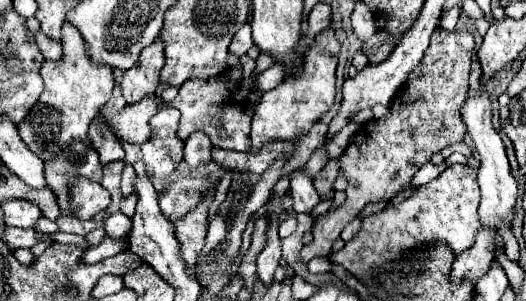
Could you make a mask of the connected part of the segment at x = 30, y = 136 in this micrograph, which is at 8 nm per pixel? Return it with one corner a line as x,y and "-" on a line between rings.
64,23
62,27
62,59
58,61
44,61
40,75
44,79
44,91
38,99
38,103
32,107
26,121
20,123
20,137
28,145
28,149
40,159
48,161
52,155
72,143
72,141
88,141
88,127
92,119
100,113
104,103
112,95
114,77
112,69
102,63
92,63
88,55
88,47
84,43
84,37
72,23

